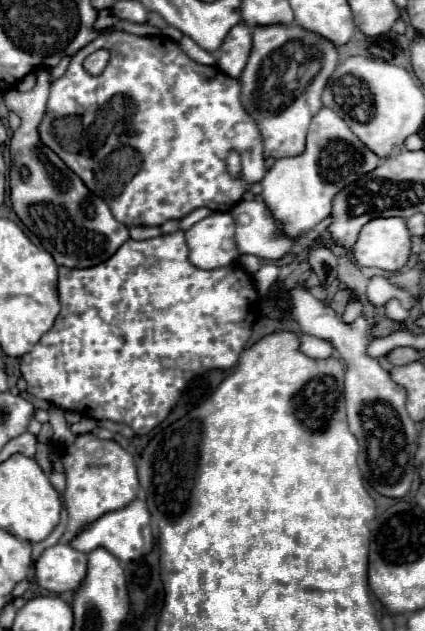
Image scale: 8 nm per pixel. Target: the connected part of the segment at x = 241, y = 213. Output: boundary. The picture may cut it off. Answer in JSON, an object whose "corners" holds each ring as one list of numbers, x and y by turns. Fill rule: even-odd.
{"corners":[[241,200,231,216,235,220,235,242,241,254,253,254,267,260,279,260,289,254,295,240,277,236,277,224,267,216,263,202]]}

